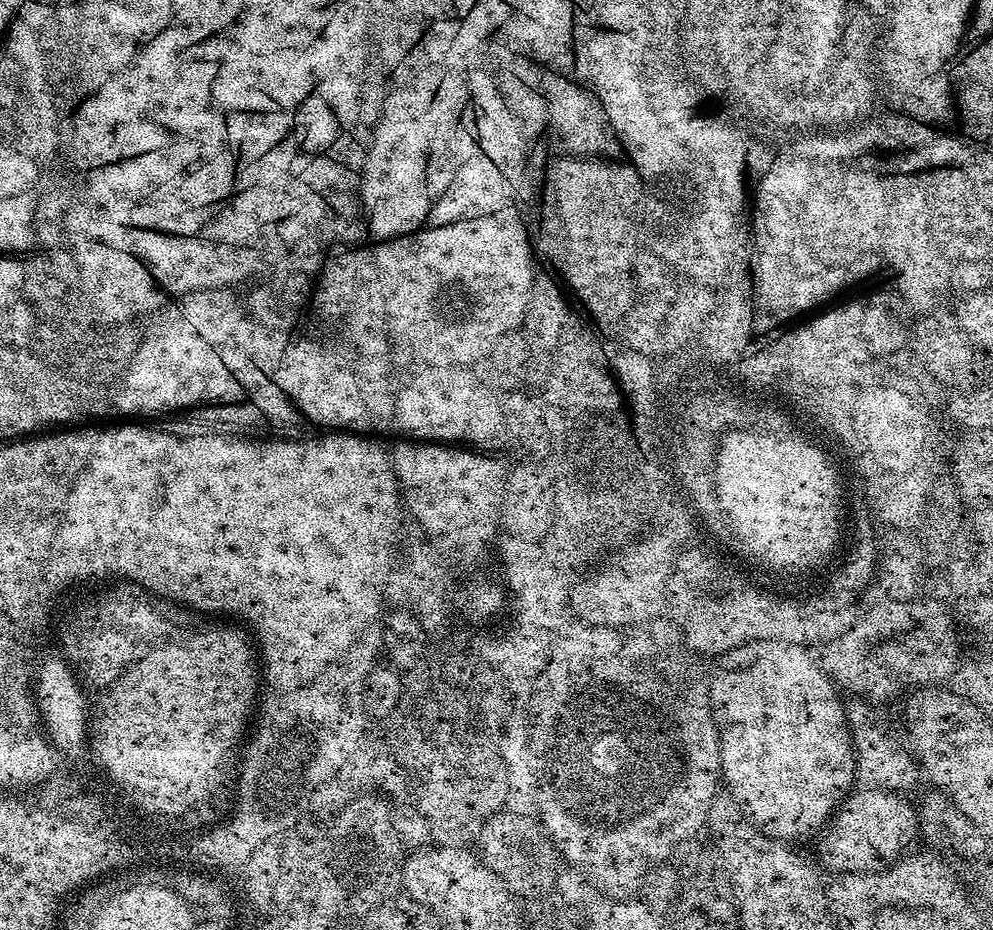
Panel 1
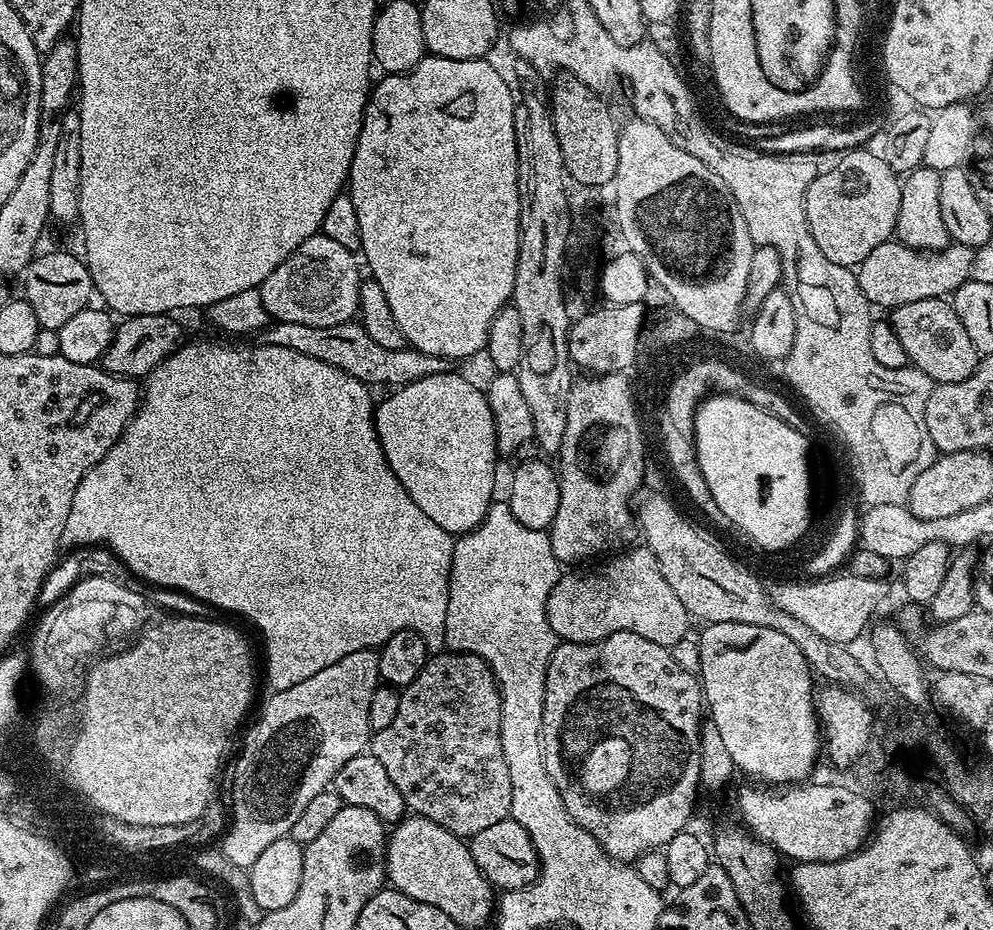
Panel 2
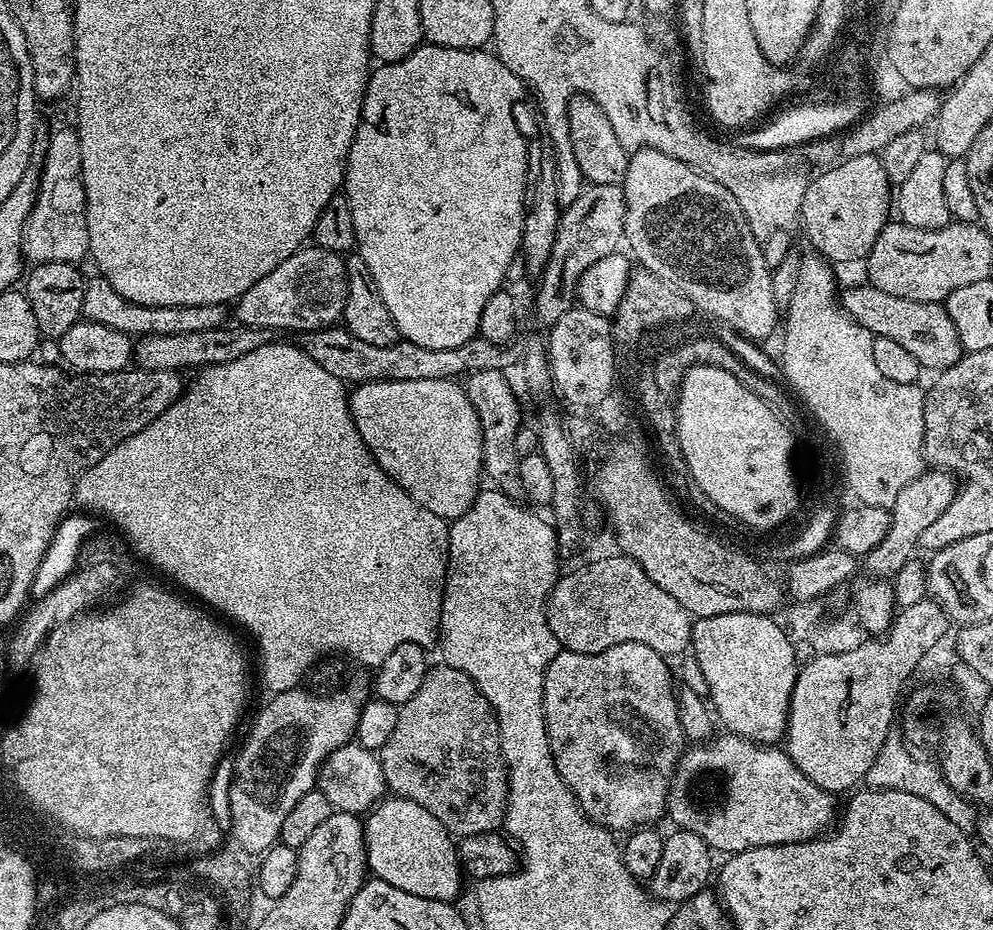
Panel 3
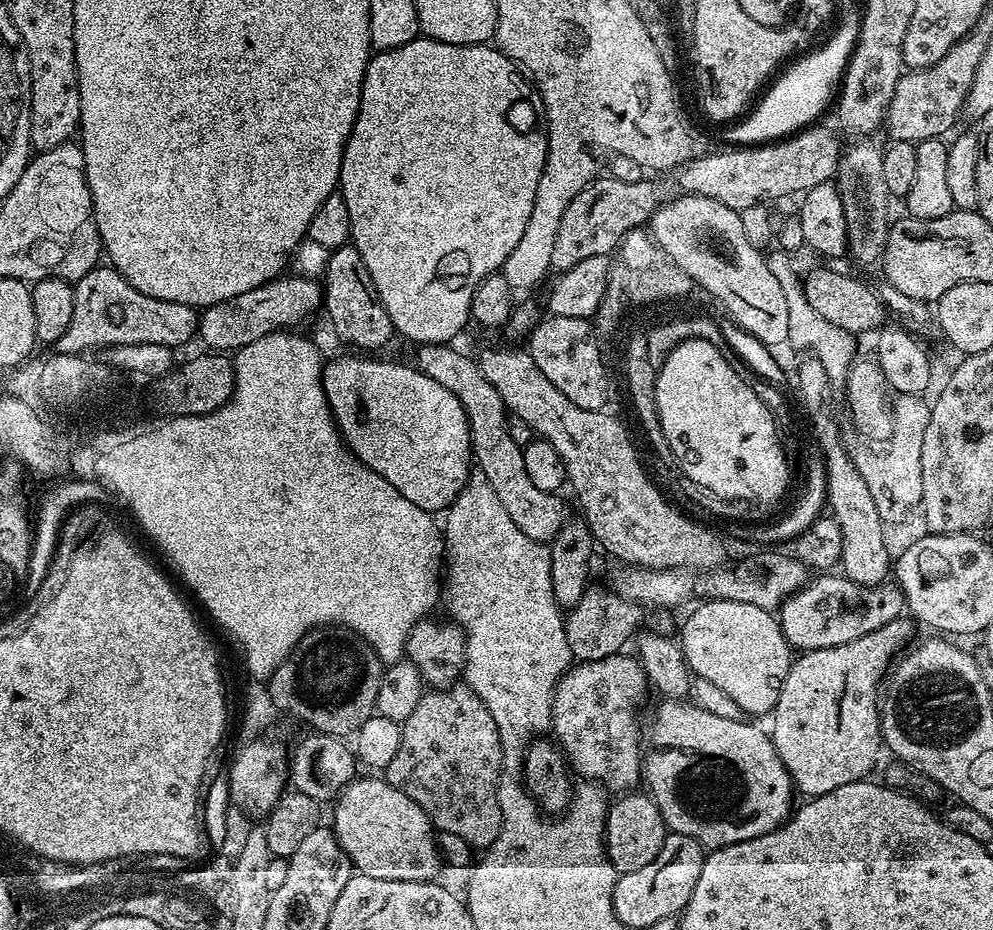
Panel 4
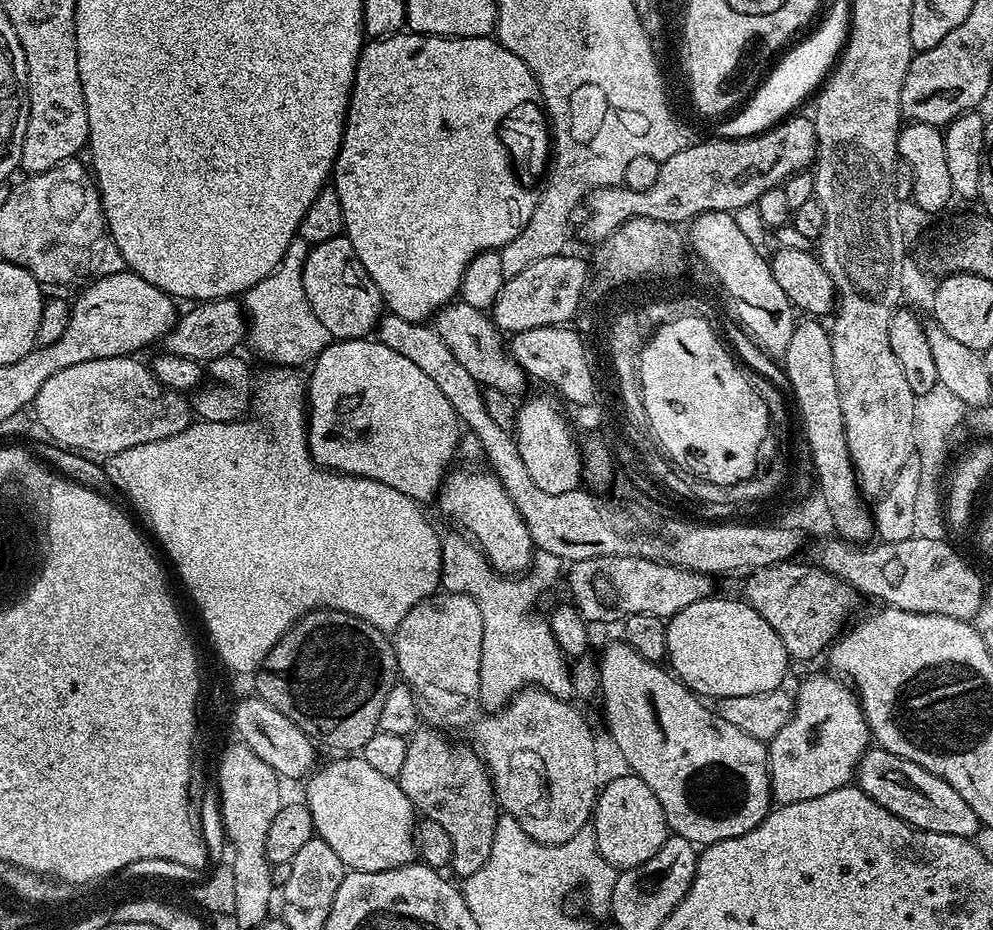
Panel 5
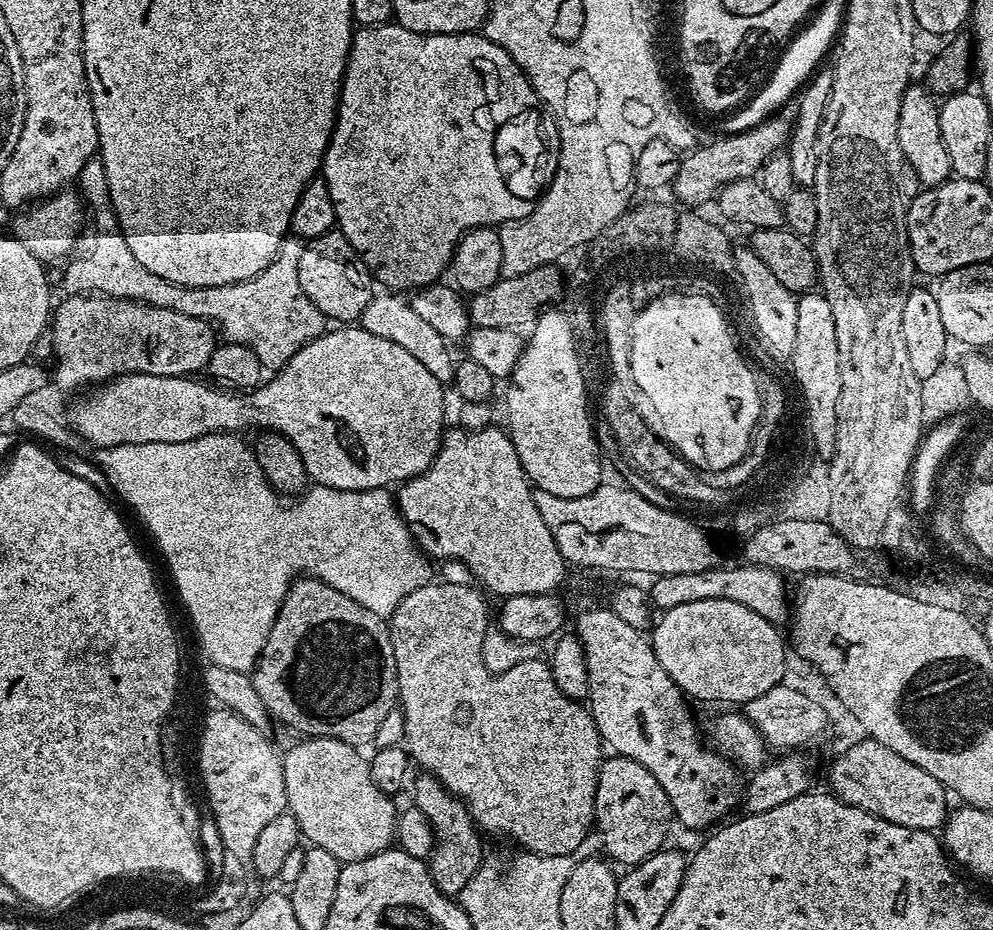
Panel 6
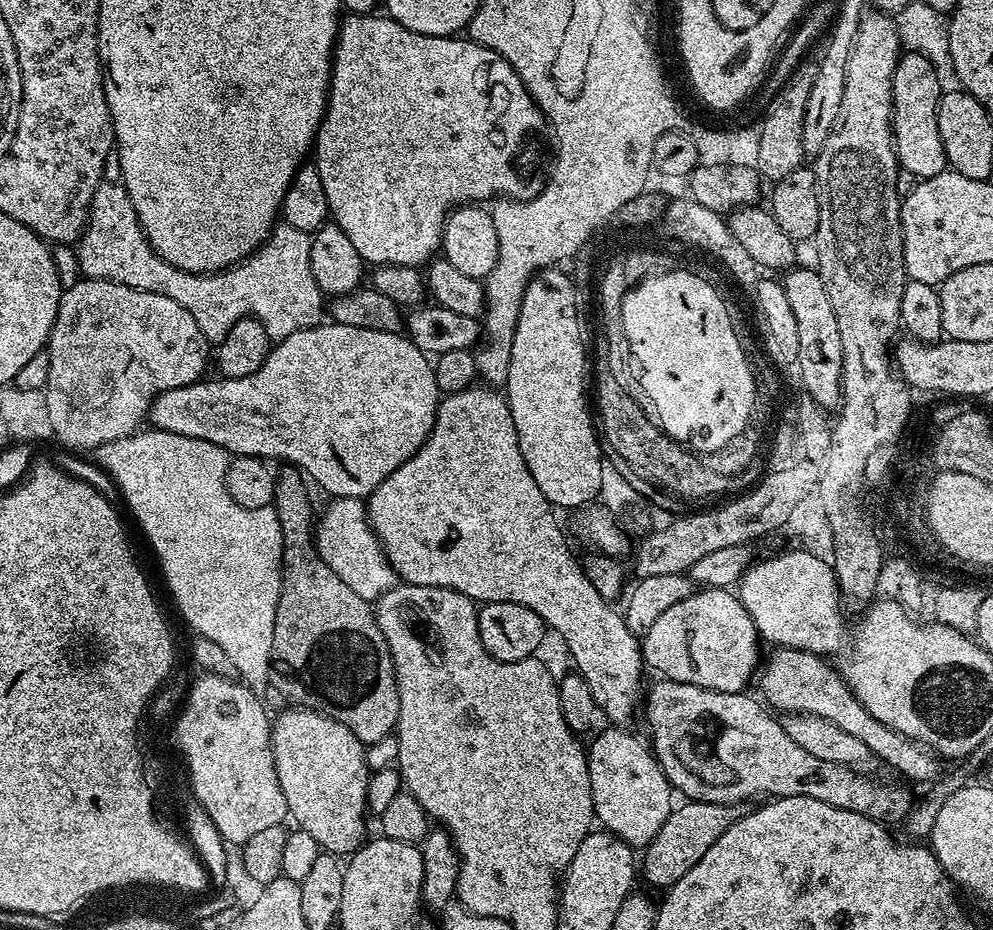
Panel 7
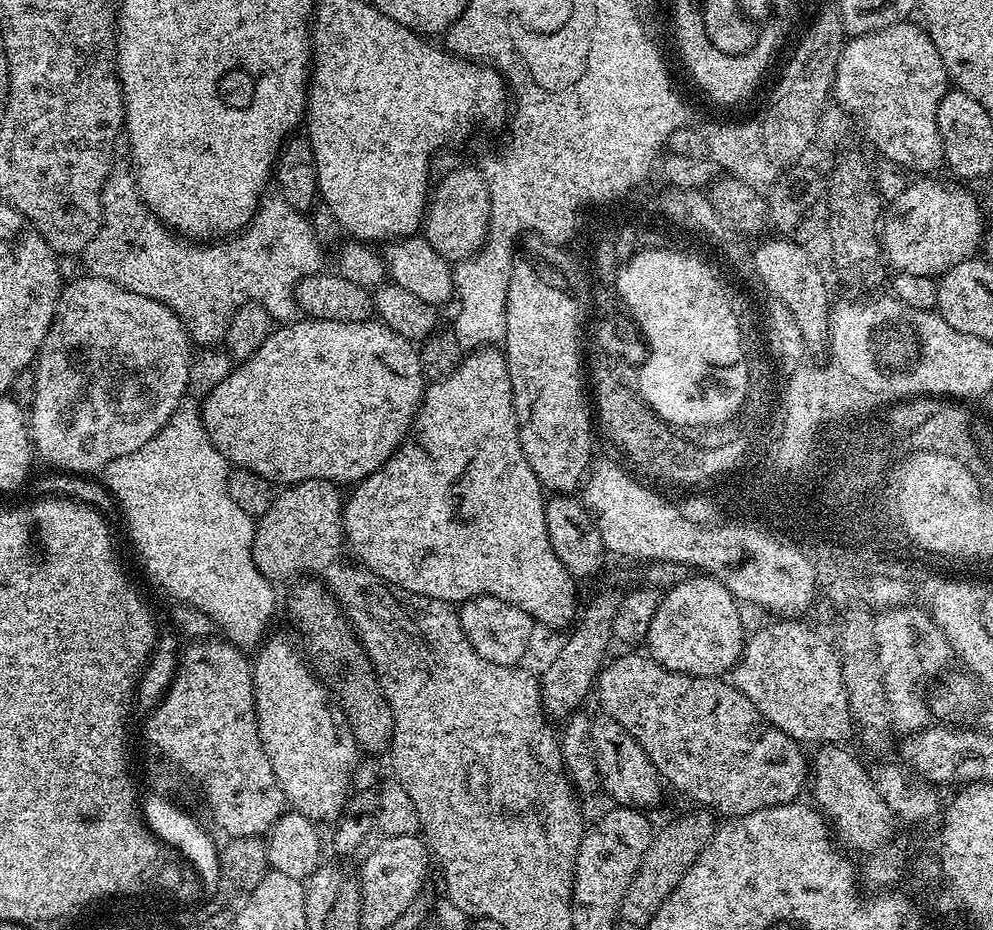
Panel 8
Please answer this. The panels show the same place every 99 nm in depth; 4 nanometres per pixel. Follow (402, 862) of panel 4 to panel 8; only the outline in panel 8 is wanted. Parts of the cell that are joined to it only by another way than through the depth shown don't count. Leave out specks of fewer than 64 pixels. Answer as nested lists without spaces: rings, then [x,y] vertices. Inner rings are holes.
[[[269,635],[267,639],[259,645],[258,651],[255,653],[254,659],[251,661],[252,665],[252,683],[256,686],[256,721],[258,722],[258,734],[262,738],[264,743],[264,749],[266,750],[266,758],[270,758],[270,766],[274,770],[274,778],[278,778],[278,786],[284,792],[284,799],[295,811],[300,812],[302,815],[306,815],[309,819],[315,822],[321,822],[321,820],[335,821],[337,817],[343,813],[349,799],[350,789],[352,787],[352,771],[356,768],[356,761],[358,759],[358,745],[352,728],[348,725],[348,720],[344,717],[343,710],[340,709],[339,704],[336,703],[329,685],[324,684],[319,680],[321,677],[308,669],[309,661],[306,659],[305,653],[302,651],[301,645],[291,640],[288,636],[272,636]]]

